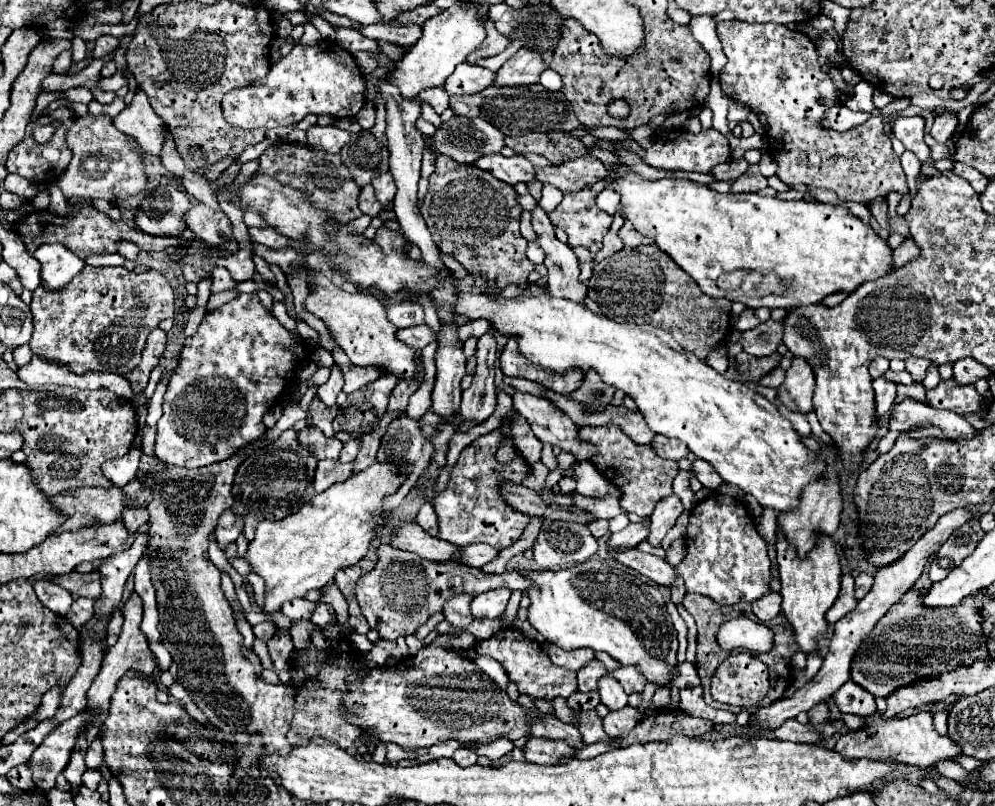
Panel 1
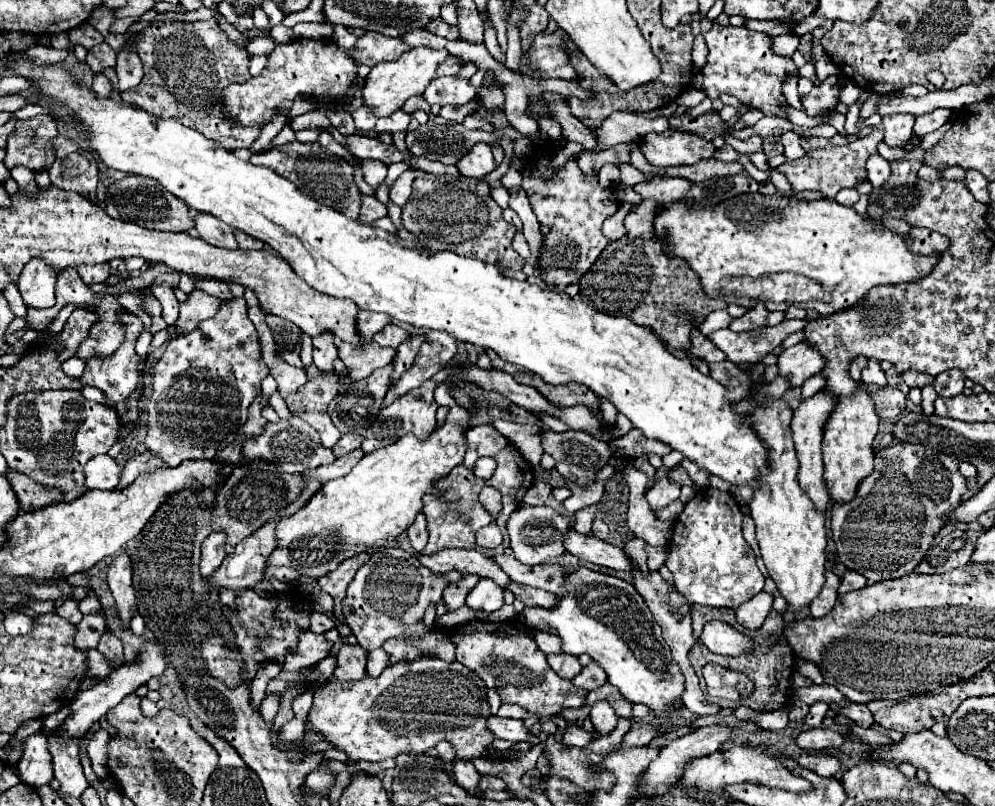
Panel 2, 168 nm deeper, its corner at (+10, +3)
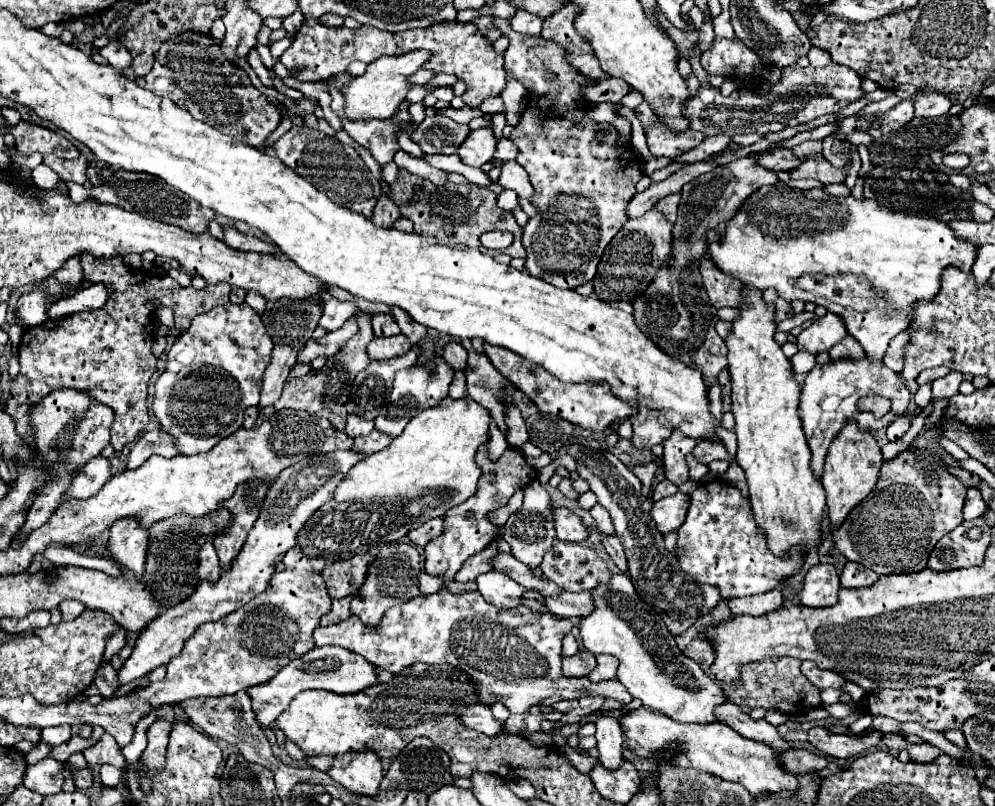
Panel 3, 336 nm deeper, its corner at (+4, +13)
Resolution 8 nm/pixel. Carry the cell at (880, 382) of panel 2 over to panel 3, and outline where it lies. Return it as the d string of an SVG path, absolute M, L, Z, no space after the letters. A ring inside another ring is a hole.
M784 182L756 190L726 224L724 240L716 232L708 232L708 238L710 258L722 272L760 290L772 286L786 300L800 298L836 312L872 360L882 360L890 340L908 328L916 302L936 298L942 272L950 266L970 272L978 252L976 244L956 238L942 220L892 212L876 200L832 196L824 190L802 192ZM804 274L866 276L876 296L870 298L870 310L858 312L794 288L792 284Z

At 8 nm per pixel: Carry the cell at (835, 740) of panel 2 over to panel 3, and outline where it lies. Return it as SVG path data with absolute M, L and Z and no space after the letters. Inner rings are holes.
M814 726L808 730L808 742L818 748L822 754L832 756L832 758L854 758L860 756L864 752L868 752L870 748L876 748L880 738L884 734L882 732L870 732L870 734L862 734L862 736L846 736L846 734L832 734L822 726Z

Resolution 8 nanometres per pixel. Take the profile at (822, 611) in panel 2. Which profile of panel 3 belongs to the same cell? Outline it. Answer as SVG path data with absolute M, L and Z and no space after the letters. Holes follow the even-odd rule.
M818 564L806 572L804 586L798 592L800 604L810 608L834 606L838 602L840 580L832 564Z

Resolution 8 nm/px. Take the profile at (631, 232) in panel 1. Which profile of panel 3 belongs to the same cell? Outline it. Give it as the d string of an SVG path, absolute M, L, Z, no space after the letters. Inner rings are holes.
M672 194L672 196L666 196L664 200L656 202L656 210L660 210L668 222L674 222L678 204L680 204L680 194Z

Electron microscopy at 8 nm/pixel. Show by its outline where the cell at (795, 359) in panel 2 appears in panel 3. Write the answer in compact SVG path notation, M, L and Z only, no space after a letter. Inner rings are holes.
M826 312L826 316L816 318L802 334L798 336L798 350L806 350L812 354L828 352L838 340L848 334L844 320L834 312Z

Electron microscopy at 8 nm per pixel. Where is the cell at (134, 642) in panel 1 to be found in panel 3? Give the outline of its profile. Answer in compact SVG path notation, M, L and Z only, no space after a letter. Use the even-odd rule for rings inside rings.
M128 516L126 520L116 520L110 528L108 540L108 556L112 562L132 572L136 578L144 574L144 562L148 554L150 534L136 520L136 516Z

